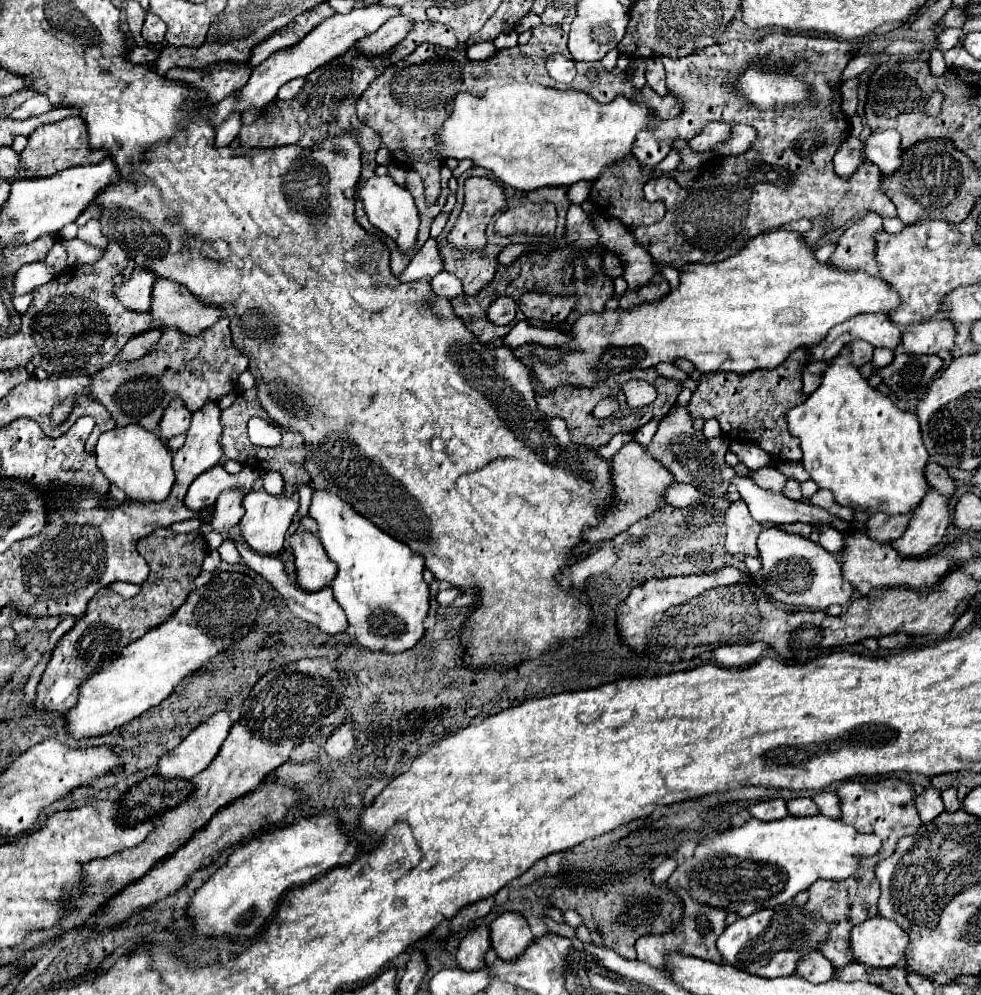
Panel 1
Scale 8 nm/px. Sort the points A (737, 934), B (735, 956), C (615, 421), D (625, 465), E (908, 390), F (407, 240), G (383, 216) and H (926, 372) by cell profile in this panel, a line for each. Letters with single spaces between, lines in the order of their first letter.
A B
C
D
E H
F G

